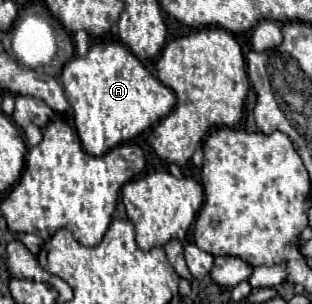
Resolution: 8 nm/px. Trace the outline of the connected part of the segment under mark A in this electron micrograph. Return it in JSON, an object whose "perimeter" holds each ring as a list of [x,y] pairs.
{"perimeter":[[[118,42],[95,43],[85,57],[75,57],[65,63],[61,81],[75,113],[75,129],[81,145],[95,157],[143,133],[175,107],[173,91],[159,83],[143,63]]]}

